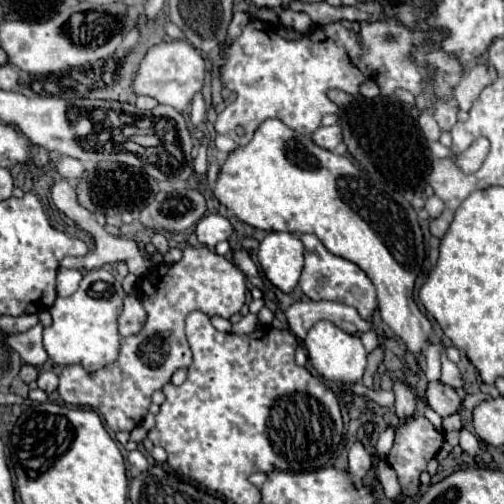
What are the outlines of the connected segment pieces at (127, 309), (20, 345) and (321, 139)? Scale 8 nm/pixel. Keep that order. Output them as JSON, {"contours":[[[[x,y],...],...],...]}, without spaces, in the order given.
{"contours":[[[[127,294],[125,300],[123,300],[123,308],[121,308],[121,314],[117,318],[117,324],[119,324],[119,334],[121,336],[131,336],[131,334],[137,334],[145,322],[147,314],[141,306],[141,300],[137,294]]],[[[37,324],[33,328],[29,328],[27,332],[7,334],[5,342],[23,358],[25,364],[41,368],[45,364],[45,360],[47,360],[47,352],[43,348],[41,332],[43,332],[43,324]]],[[[321,126],[317,128],[317,132],[311,134],[311,140],[325,150],[335,150],[341,144],[341,128],[339,126]]]]}

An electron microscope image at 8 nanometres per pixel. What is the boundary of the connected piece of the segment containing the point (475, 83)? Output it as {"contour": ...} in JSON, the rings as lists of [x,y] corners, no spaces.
{"contour":[[[477,64],[473,68],[469,68],[467,72],[463,72],[459,84],[455,86],[455,98],[459,102],[459,108],[469,112],[473,100],[481,94],[481,90],[485,86],[489,86],[495,80],[493,70],[487,68],[487,64]]]}

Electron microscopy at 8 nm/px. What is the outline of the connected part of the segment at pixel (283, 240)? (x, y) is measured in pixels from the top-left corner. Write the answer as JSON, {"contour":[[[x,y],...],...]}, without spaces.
{"contour":[[[269,232],[259,244],[259,264],[267,280],[283,292],[291,292],[303,268],[303,244],[293,232]]]}

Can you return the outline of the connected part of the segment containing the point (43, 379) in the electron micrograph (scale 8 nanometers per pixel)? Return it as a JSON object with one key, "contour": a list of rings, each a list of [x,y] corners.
{"contour":[[[41,370],[41,372],[39,372],[37,386],[39,386],[41,390],[45,390],[47,394],[51,394],[51,392],[57,388],[57,382],[59,382],[59,378],[57,378],[53,372],[47,372],[47,370]]]}

